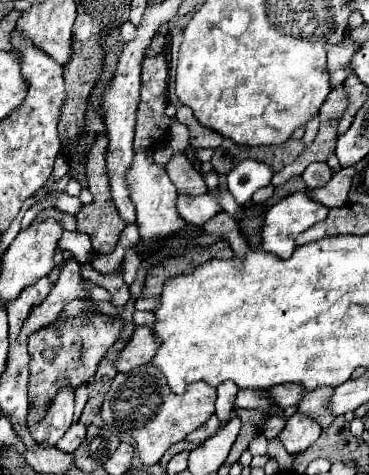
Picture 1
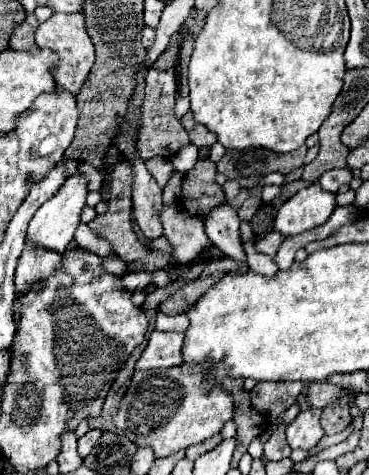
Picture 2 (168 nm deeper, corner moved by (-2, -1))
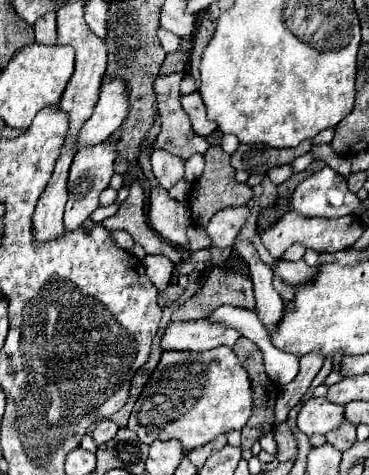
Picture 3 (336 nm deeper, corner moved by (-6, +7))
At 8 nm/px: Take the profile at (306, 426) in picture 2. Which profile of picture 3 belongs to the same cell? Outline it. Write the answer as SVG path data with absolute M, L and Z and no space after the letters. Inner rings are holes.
M327 396L309 398L297 416L297 428L307 436L327 434L339 428L343 418L345 418L345 406L329 402Z

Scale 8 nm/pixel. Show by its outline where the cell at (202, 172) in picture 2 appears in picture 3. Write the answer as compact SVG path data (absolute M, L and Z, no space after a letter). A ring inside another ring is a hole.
M209 146L205 152L205 172L203 176L193 184L191 196L189 196L189 208L193 212L193 222L197 226L207 226L207 220L211 216L227 206L243 206L253 198L253 190L249 184L241 184L235 180L235 168L231 166L231 156L223 152L221 146Z

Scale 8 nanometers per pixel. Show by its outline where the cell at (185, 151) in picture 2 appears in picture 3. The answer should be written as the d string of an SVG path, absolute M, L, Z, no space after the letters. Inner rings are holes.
M201 154L191 156L191 158L185 162L185 180L187 180L187 182L197 180L197 178L203 174L203 168L205 168L203 156L201 156Z

